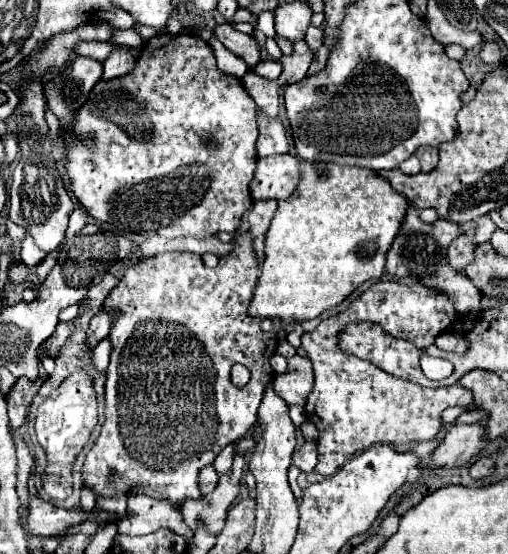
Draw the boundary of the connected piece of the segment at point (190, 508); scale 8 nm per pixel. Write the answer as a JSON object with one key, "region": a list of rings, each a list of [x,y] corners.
{"region":[[[235,454],[233,474],[229,478],[223,476],[211,494],[201,496],[199,500],[185,500],[185,504],[181,506],[181,514],[183,514],[185,524],[193,532],[199,528],[199,522],[207,526],[209,534],[217,536],[223,530],[227,508],[233,504],[233,500],[239,494],[239,478],[241,478],[243,466],[245,466],[245,456]]]}

